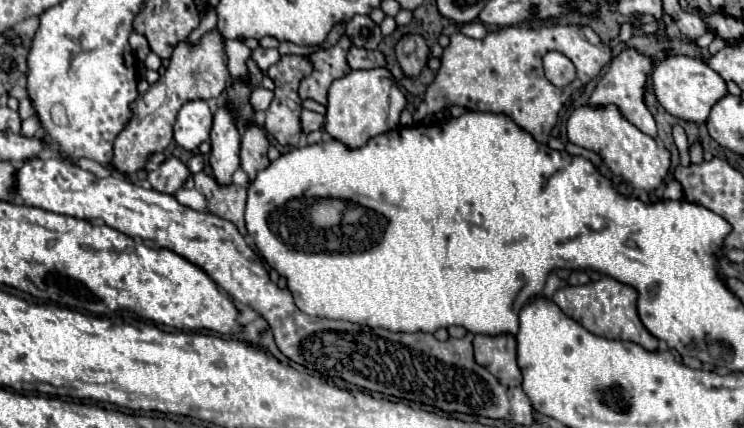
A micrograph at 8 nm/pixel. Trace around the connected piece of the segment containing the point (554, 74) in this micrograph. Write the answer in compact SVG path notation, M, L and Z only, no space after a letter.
M550 52L544 56L546 78L556 87L565 87L576 78L575 66L560 52Z

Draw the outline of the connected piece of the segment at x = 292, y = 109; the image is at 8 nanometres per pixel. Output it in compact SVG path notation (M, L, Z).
M282 56L282 60L268 68L268 76L276 84L274 98L266 110L266 124L264 128L282 144L282 146L296 146L302 136L300 128L300 112L302 112L302 100L298 98L298 84L304 76L308 76L312 70L310 62L304 56Z

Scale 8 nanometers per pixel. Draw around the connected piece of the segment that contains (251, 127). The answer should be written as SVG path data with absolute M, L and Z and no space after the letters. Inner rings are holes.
M250 120L246 124L246 132L242 136L242 146L240 146L240 166L242 166L242 170L248 172L250 180L254 180L256 174L270 164L270 160L266 156L268 146L270 146L270 142L266 138L264 128Z

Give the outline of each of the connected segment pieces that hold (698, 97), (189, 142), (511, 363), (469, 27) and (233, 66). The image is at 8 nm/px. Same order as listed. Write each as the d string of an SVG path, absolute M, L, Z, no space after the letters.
M668 56L660 62L656 62L654 72L652 72L652 88L656 94L656 100L672 114L682 120L692 120L692 122L706 122L710 114L710 106L726 94L726 82L716 74L708 64L704 64L698 58L690 56Z
M192 100L182 106L174 126L174 140L186 150L196 150L208 140L212 128L212 112L206 100Z
M512 334L474 338L474 360L498 378L500 384L514 388L520 386L522 374L516 364L516 338Z
M470 22L470 24L462 24L458 26L458 30L470 38L484 38L486 36L486 28L482 22Z
M226 40L226 54L230 76L240 78L244 84L250 84L250 72L246 66L246 60L250 58L250 48L244 46L240 40Z

